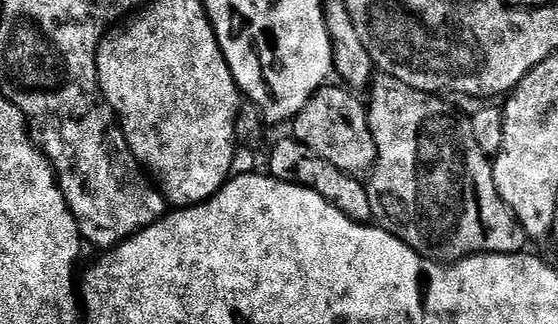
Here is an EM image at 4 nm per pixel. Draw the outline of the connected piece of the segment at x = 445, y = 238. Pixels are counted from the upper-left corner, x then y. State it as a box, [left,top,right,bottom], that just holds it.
[365,74,528,263]

